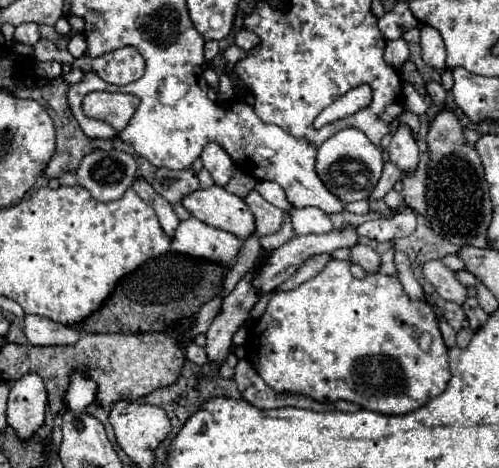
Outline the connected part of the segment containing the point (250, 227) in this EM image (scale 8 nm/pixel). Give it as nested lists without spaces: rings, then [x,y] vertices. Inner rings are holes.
[[[211,186],[183,198],[183,206],[207,226],[225,230],[245,240],[255,234],[255,216],[243,198],[227,192],[221,186]]]

